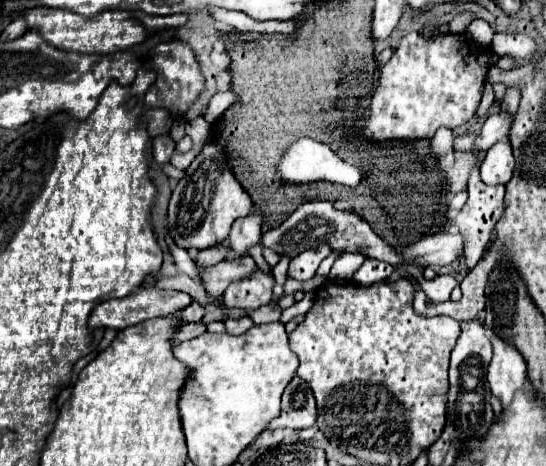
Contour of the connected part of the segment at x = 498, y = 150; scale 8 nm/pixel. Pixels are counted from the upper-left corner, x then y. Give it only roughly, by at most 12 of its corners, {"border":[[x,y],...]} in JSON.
{"border":[[510,140],[496,142],[480,164],[484,184],[508,184],[514,170]]}

